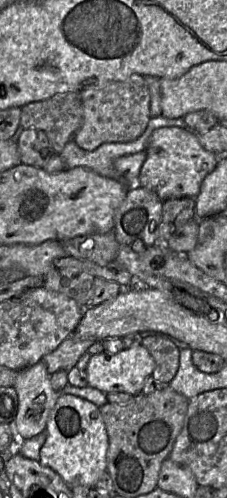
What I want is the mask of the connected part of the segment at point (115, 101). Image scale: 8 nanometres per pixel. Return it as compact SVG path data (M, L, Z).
M133 74L124 81L107 82L79 92L83 123L73 141L83 150L92 151L104 143L131 142L146 130L150 115L150 91L145 77Z

